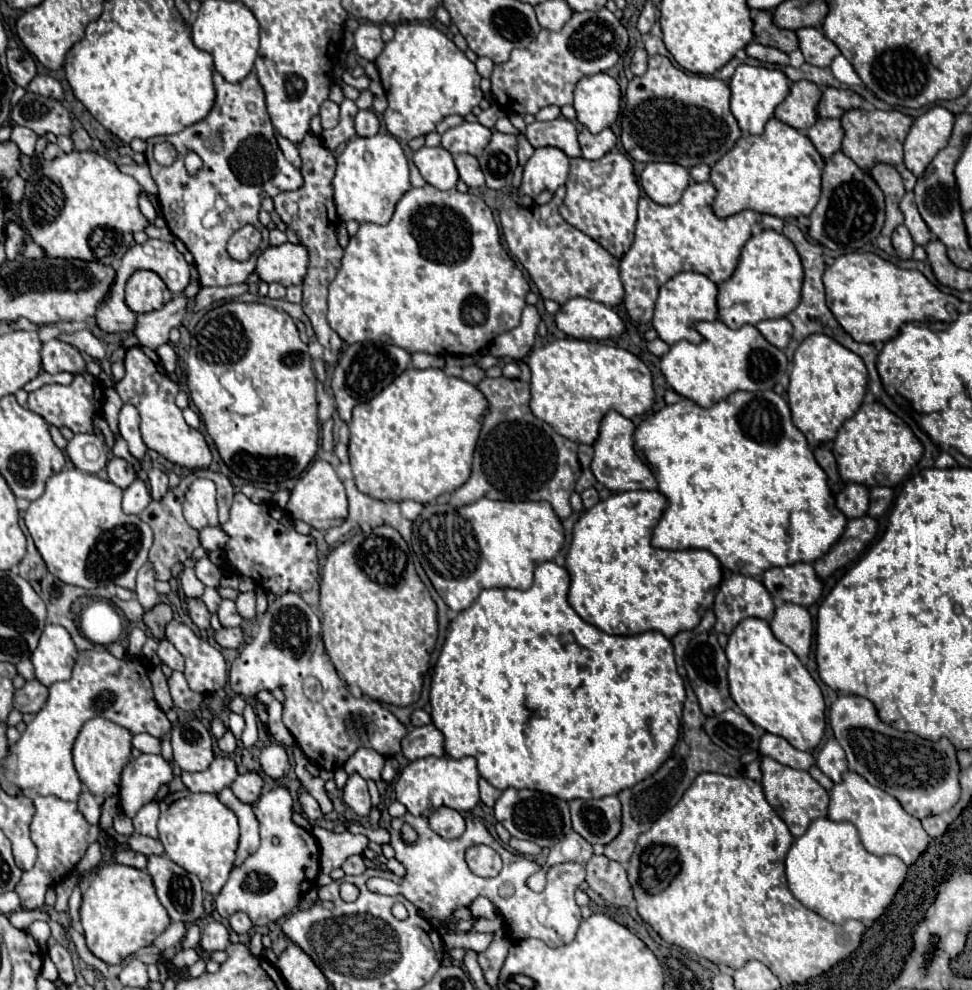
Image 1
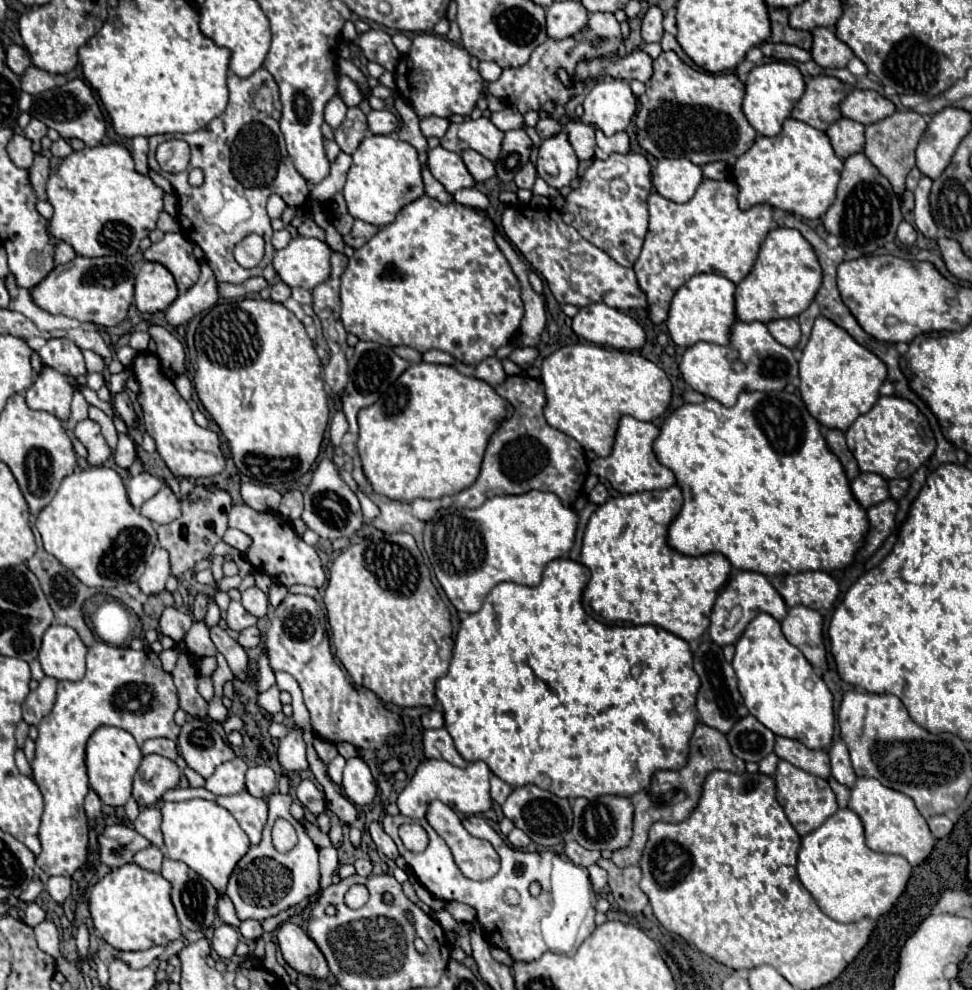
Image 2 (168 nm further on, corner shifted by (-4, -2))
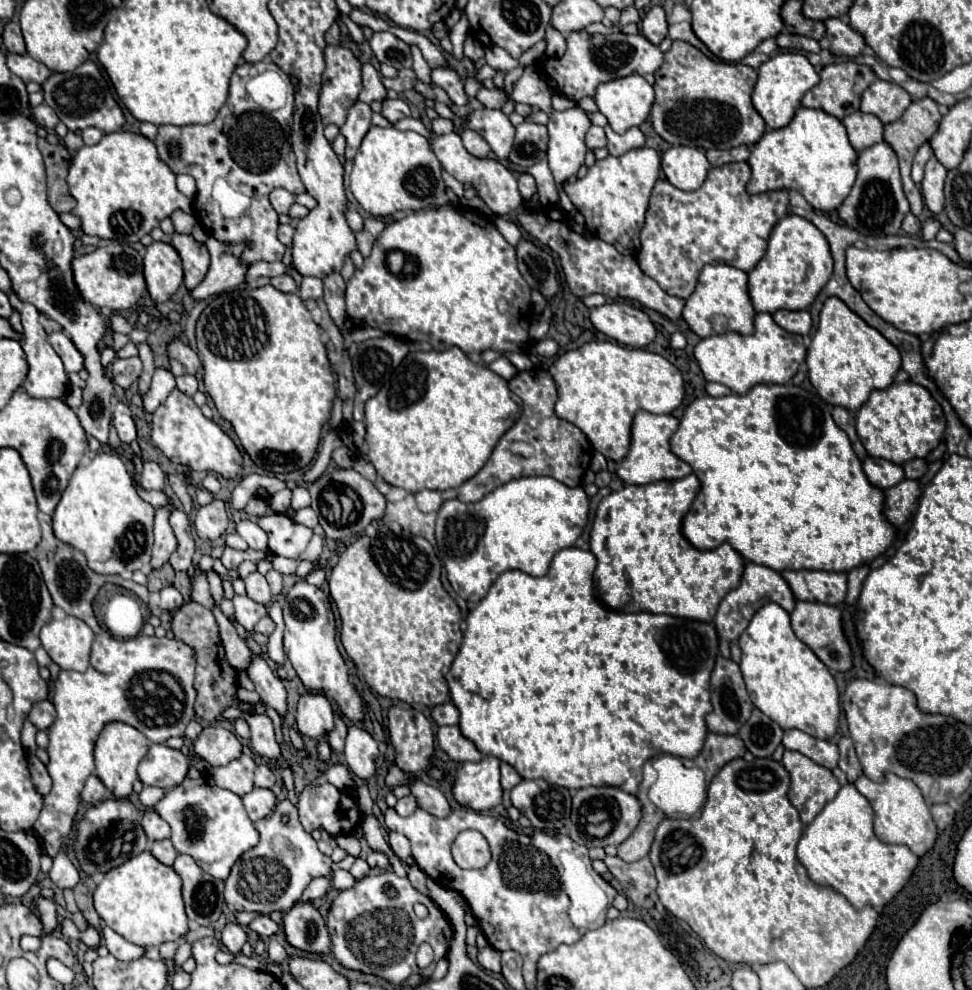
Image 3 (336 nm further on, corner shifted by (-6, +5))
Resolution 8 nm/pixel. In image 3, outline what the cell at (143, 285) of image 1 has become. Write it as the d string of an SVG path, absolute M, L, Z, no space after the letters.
M153 242L147 246L147 254L143 258L143 274L149 296L153 302L161 304L169 300L183 282L181 258L171 244Z

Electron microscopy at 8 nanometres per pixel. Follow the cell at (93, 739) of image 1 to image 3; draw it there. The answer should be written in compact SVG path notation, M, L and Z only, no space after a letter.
M109 722L97 742L95 742L95 772L103 786L115 796L115 798L127 798L133 792L133 782L137 780L137 764L147 754L149 740L133 726L125 722Z

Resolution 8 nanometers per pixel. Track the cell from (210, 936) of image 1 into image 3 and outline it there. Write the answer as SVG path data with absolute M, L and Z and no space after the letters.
M237 922L225 924L225 928L223 928L223 932L221 932L221 944L223 944L229 952L233 952L233 954L241 952L241 946L243 946L245 942L247 942L247 934L245 934L243 926L239 926Z

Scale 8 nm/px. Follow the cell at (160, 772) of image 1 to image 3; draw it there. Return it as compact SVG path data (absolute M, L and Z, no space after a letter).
M151 744L147 756L139 764L139 780L143 786L175 788L187 776L189 762L179 752L165 744Z

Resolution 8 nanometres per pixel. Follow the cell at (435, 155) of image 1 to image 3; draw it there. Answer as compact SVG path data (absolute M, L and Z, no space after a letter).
M451 132L451 134L445 134L445 136L437 136L431 144L435 156L439 158L441 166L451 174L455 176L459 182L463 184L471 184L477 188L479 192L479 198L485 200L485 204L495 212L495 214L509 214L513 210L517 210L521 206L521 194L517 190L517 176L507 170L505 164L497 162L497 160L491 160L491 158L475 158L471 156L463 144L461 144L461 136Z

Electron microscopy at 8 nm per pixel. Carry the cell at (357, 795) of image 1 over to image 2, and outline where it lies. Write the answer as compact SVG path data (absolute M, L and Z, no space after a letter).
M351 757L347 759L347 765L343 769L343 789L355 805L369 805L377 793L375 777L365 763L363 757Z

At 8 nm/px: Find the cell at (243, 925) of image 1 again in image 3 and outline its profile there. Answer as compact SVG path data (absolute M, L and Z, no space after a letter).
M257 916L257 918L253 918L253 922L249 924L249 928L253 932L257 932L259 936L273 936L279 926L269 916Z

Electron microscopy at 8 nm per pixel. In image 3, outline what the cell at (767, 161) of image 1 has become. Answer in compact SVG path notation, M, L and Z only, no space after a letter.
M799 108L785 128L767 130L751 148L747 158L747 164L751 166L747 192L763 194L769 190L797 190L815 210L831 212L841 206L855 182L855 160L857 152L851 148L839 118L833 118L823 110Z

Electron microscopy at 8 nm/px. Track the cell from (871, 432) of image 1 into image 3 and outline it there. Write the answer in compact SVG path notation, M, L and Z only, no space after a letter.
M895 382L885 390L871 392L869 400L857 412L855 428L871 458L883 458L901 466L913 458L925 458L939 446L945 430L945 418L941 406L923 386L915 382Z

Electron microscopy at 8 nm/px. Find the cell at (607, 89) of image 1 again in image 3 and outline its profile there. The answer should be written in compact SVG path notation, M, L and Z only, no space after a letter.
M631 74L605 82L593 96L601 114L607 116L609 126L623 134L625 130L639 126L649 116L653 104L653 86L643 76Z

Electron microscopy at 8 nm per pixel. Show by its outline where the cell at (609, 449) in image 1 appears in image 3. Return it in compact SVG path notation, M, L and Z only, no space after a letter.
M639 410L633 418L631 444L627 456L617 464L617 476L627 484L651 484L661 480L675 480L691 474L691 466L679 460L669 450L669 438L677 430L679 420L673 416L657 416L645 410Z

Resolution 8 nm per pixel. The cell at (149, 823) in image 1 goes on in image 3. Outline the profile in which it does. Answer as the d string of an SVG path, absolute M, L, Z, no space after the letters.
M151 808L143 814L143 818L141 818L141 826L143 826L143 830L145 830L145 834L147 834L147 838L149 838L151 842L169 838L169 834L171 834L169 824L167 824L161 816L157 816L157 812L153 812Z

